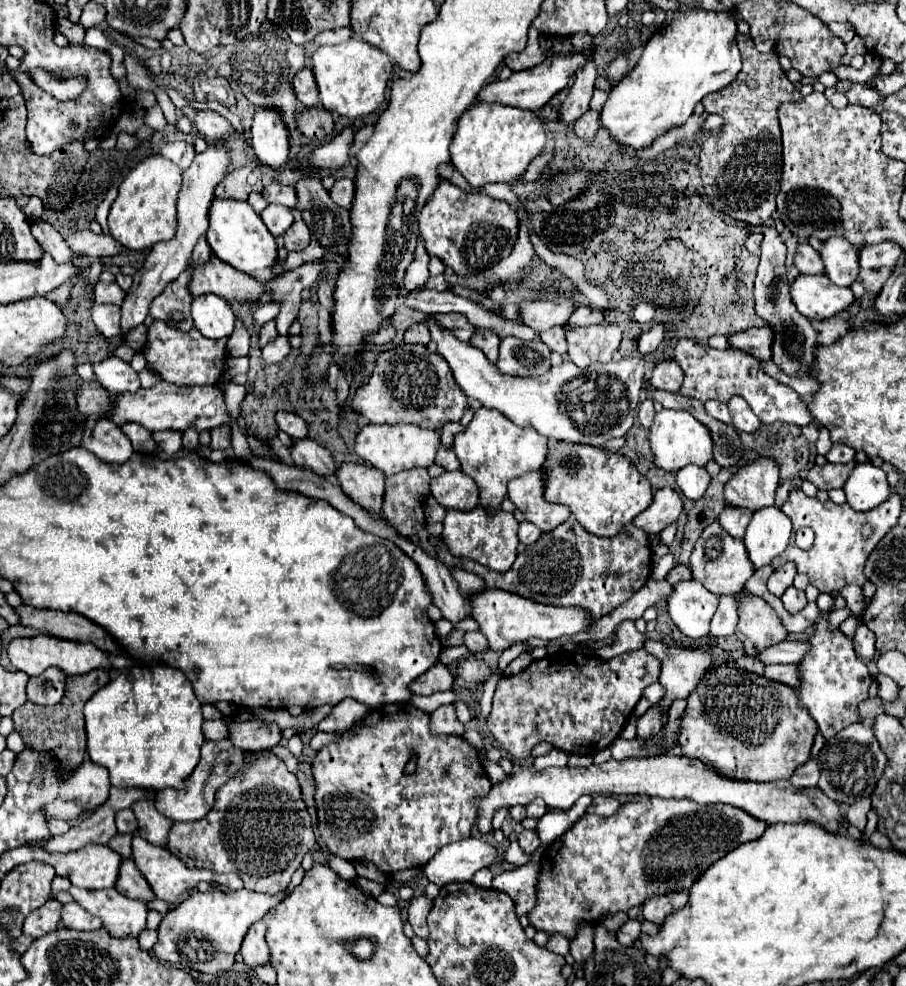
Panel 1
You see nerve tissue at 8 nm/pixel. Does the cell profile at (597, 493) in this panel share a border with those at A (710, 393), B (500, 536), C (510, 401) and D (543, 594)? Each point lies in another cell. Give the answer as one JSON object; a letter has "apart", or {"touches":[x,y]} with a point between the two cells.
{"A":"apart","B":"apart","C":{"touches":[577,443]},"D":{"touches":[594,533]}}

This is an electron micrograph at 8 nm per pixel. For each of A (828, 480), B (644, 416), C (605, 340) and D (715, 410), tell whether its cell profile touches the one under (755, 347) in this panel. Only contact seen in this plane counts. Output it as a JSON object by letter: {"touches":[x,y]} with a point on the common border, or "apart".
{"A":"apart","B":"apart","C":"apart","D":"apart"}

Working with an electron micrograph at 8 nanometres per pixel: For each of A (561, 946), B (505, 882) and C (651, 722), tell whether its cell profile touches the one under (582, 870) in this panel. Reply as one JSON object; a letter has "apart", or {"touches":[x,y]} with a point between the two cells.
{"A":{"touches":[563,935]},"B":{"touches":[535,888]},"C":"apart"}

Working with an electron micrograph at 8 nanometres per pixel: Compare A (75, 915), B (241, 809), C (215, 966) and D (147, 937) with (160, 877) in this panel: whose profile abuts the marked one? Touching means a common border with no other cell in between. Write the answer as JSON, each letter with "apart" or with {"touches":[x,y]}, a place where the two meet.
{"A":"apart","B":{"touches":[187,865]},"C":{"touches":[185,895]},"D":"apart"}

